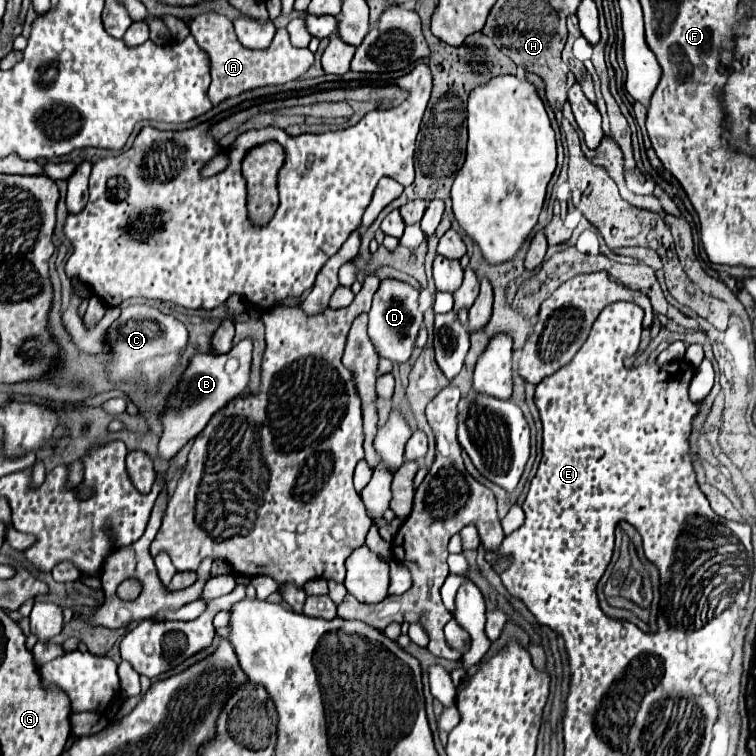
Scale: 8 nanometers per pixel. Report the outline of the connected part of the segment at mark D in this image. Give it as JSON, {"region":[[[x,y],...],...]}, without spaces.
{"region":[[[383,279],[369,311],[369,337],[381,357],[387,357],[397,363],[405,363],[411,357],[415,347],[415,339],[419,327],[423,325],[423,313],[419,311],[419,289],[397,281],[397,279]]]}

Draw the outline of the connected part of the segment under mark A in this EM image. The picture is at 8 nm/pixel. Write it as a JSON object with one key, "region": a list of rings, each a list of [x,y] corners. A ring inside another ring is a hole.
{"region":[[[207,11],[207,13],[197,15],[191,21],[189,29],[193,37],[197,39],[197,43],[209,53],[209,59],[211,59],[211,79],[213,81],[209,87],[209,99],[213,105],[221,103],[227,97],[239,95],[247,89],[293,81],[301,77],[315,63],[315,53],[311,53],[307,47],[303,49],[293,47],[285,29],[277,29],[271,45],[265,49],[245,49],[237,41],[233,23],[217,11]]]}

